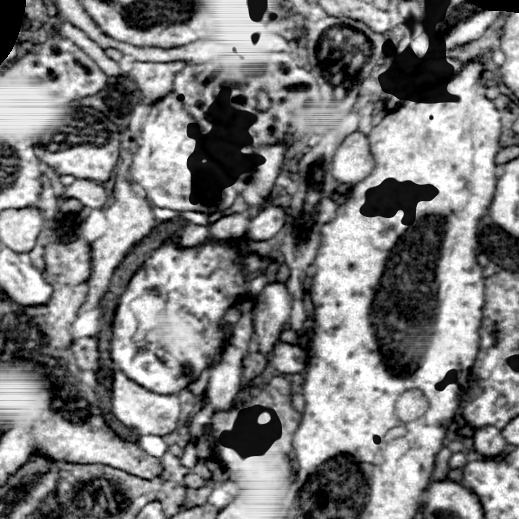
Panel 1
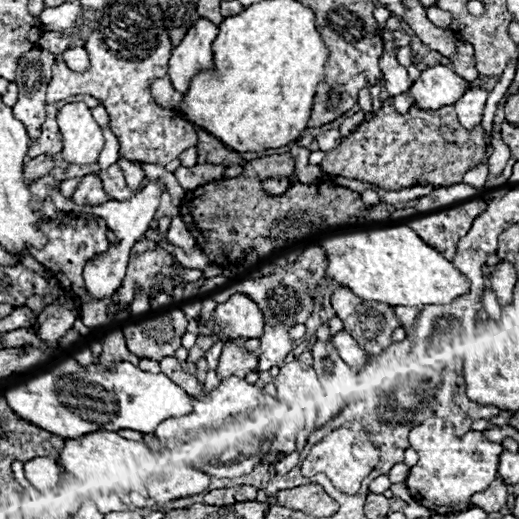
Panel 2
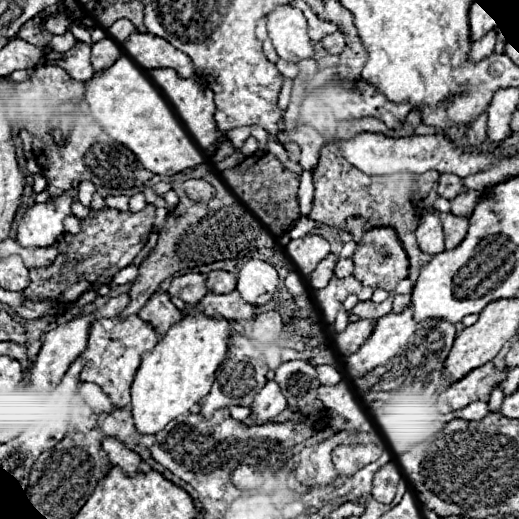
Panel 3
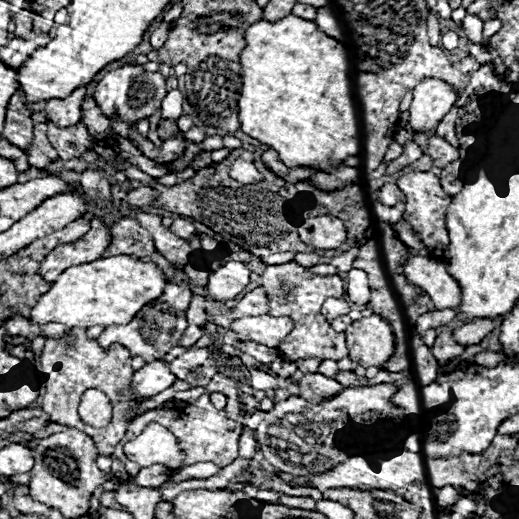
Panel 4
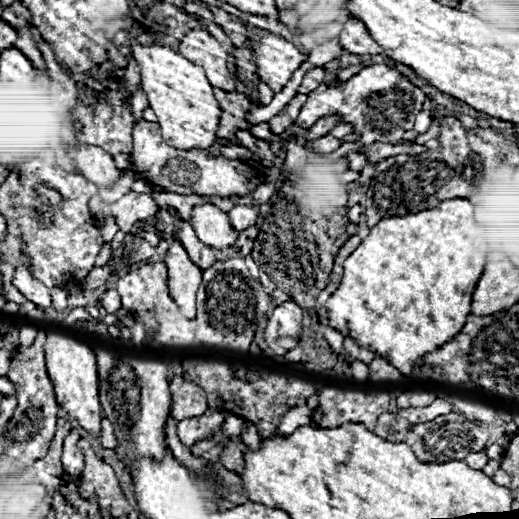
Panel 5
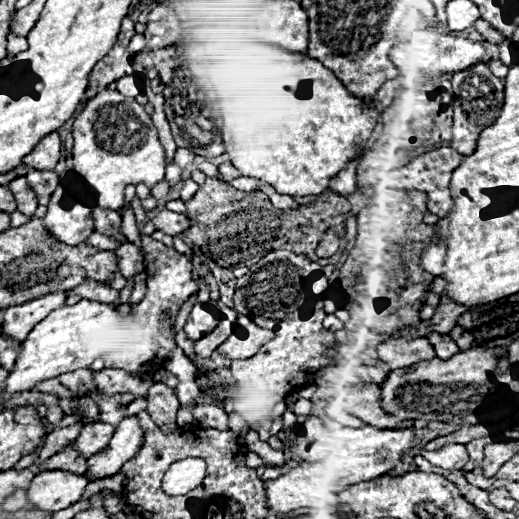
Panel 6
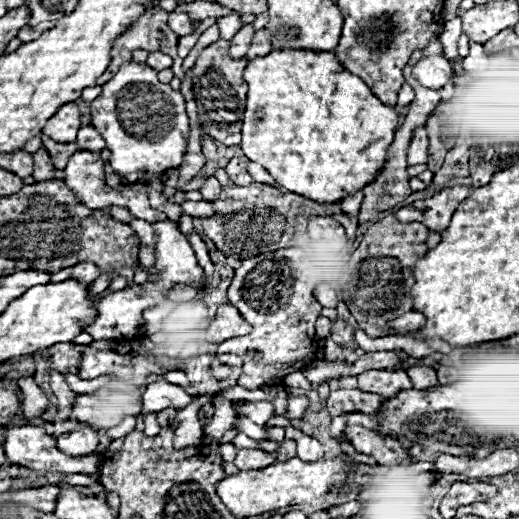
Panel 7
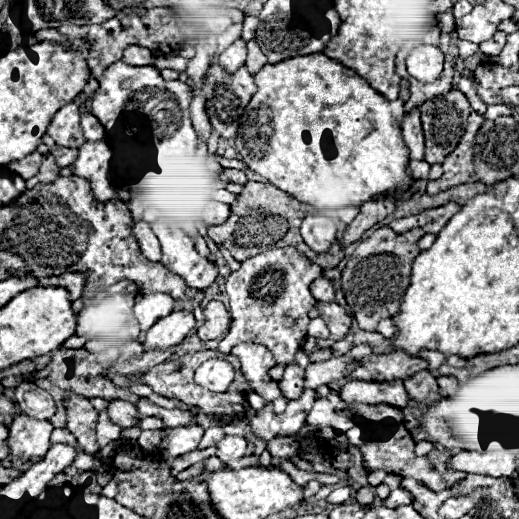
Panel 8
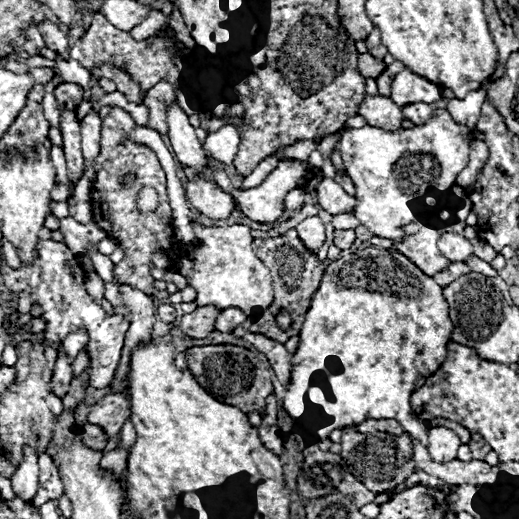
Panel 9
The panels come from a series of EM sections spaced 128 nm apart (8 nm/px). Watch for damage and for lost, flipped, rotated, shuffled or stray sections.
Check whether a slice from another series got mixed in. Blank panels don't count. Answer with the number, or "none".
1

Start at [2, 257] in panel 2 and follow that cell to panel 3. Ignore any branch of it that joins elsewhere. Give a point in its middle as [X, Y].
[482, 49]

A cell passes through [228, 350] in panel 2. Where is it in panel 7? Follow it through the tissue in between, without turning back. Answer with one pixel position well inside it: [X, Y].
[389, 451]

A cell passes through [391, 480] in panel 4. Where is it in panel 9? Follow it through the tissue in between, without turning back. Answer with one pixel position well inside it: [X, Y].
[20, 194]

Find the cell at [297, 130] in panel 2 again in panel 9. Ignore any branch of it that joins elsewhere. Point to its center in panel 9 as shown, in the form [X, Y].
[376, 328]

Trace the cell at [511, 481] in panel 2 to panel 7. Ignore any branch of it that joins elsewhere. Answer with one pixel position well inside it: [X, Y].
[31, 448]

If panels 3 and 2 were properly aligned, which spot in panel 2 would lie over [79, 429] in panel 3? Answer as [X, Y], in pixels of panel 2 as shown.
[515, 253]

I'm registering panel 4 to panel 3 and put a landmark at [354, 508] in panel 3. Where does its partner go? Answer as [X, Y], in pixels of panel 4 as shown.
[158, 505]

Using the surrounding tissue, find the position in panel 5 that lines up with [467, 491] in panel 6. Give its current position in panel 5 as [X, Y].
[40, 473]

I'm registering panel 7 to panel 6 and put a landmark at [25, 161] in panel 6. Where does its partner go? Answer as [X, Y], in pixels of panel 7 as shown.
[42, 125]

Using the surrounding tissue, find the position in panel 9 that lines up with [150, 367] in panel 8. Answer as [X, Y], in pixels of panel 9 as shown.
[166, 138]

